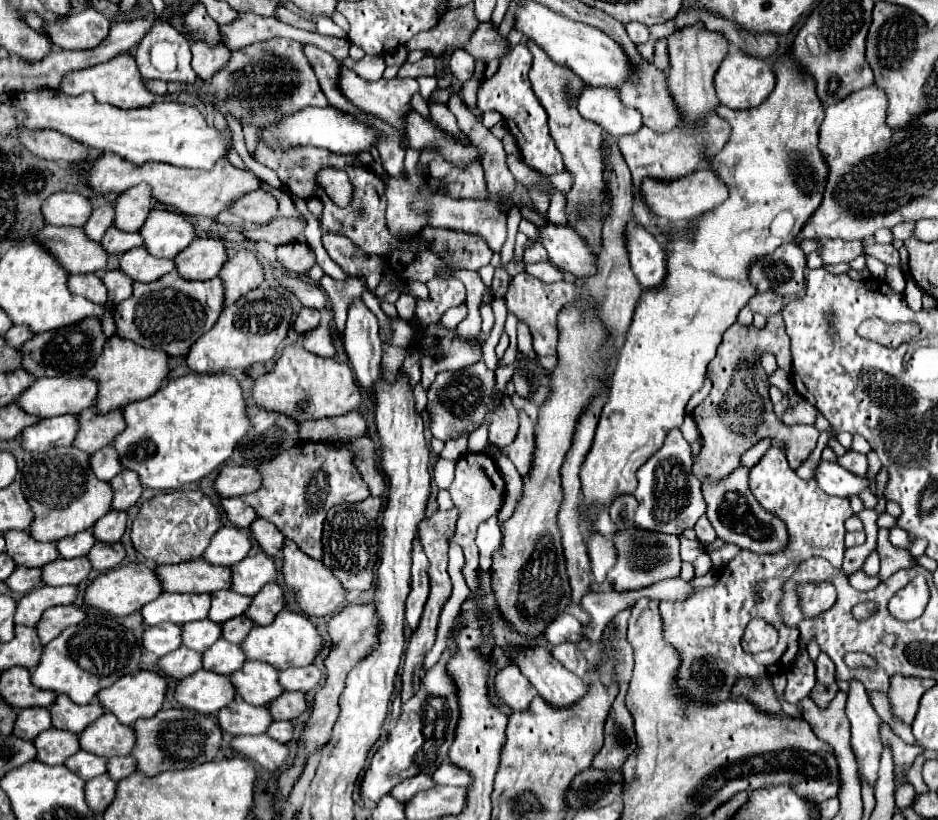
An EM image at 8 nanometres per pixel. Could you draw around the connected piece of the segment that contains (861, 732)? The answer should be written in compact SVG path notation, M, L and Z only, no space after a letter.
M848 682L848 684L850 690L846 702L846 716L852 726L852 748L856 754L858 770L870 784L874 784L878 772L878 760L882 754L882 742L878 736L880 718L874 712L862 682Z

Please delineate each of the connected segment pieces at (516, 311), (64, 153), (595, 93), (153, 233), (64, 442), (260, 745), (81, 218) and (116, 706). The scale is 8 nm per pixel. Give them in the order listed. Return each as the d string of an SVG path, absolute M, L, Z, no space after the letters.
M522 272L520 276L512 278L512 282L508 286L508 292L504 296L504 302L506 302L508 312L512 312L518 318L518 322L526 322L530 326L530 334L534 338L536 354L538 356L556 356L556 346L558 346L556 318L558 318L560 310L576 304L578 296L580 296L580 286L578 284L570 284L570 282L546 284L538 278Z
M20 124L16 136L32 154L44 160L56 160L68 164L88 160L86 146L74 142L72 138L66 138L64 134L58 134L56 130L22 130Z
M586 86L578 100L578 110L584 118L600 124L614 140L636 134L642 128L640 112L626 108L612 88Z
M154 208L142 224L142 244L156 258L174 258L194 238L192 224L174 210Z
M74 414L44 418L34 426L22 430L20 444L24 452L42 452L58 446L70 446L78 432L78 420Z
M266 734L236 736L236 738L232 738L230 748L240 756L258 762L266 770L276 770L276 768L284 766L284 760L288 756L288 746L272 740Z
M58 192L42 204L42 216L52 226L84 226L92 212L92 204L82 194Z
M136 672L98 692L98 704L130 726L138 718L154 716L164 702L166 678L158 672Z

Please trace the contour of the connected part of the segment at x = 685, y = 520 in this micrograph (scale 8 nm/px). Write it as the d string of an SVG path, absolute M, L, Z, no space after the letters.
M672 428L666 436L666 442L662 448L648 458L644 466L638 468L636 478L636 500L638 510L634 516L634 526L650 532L664 532L664 534L682 534L690 528L694 528L696 520L706 512L706 502L702 498L700 482L690 470L692 458L690 458L690 446L682 438L680 428Z

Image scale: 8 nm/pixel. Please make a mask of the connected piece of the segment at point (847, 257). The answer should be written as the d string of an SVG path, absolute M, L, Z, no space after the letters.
M818 240L818 254L824 264L852 262L864 254L864 244L846 240Z

